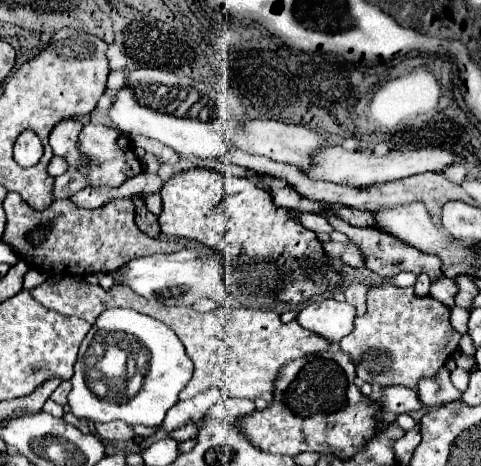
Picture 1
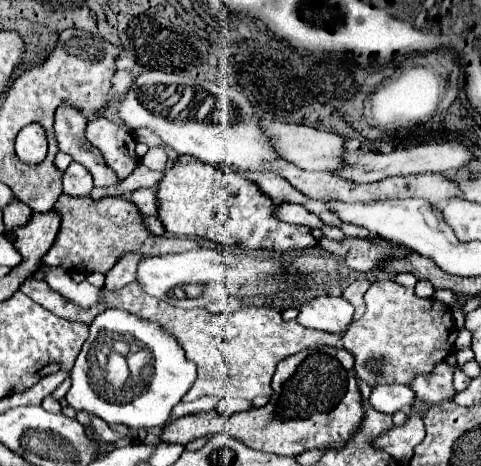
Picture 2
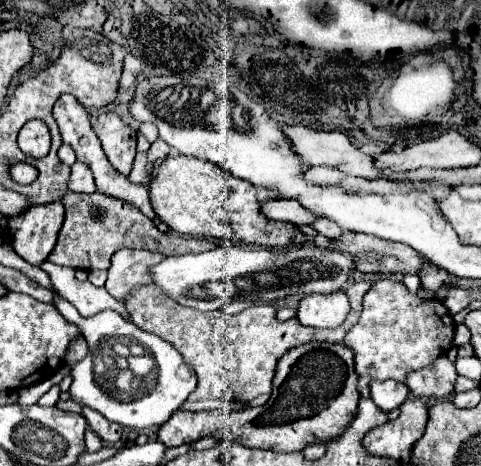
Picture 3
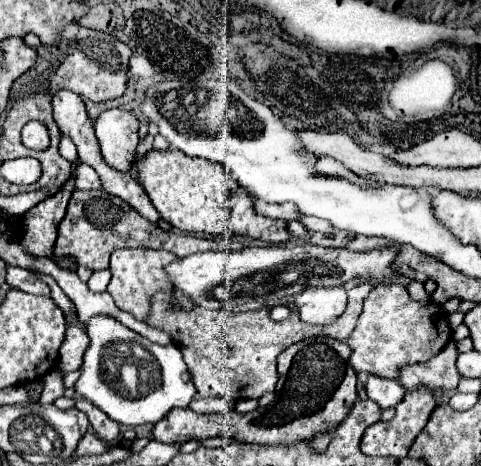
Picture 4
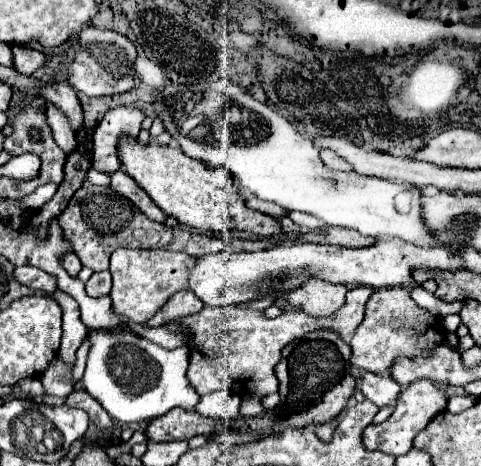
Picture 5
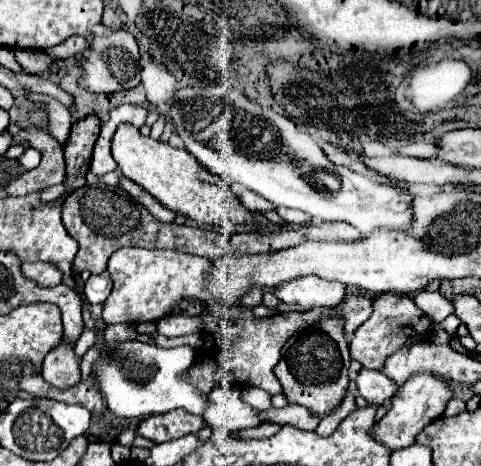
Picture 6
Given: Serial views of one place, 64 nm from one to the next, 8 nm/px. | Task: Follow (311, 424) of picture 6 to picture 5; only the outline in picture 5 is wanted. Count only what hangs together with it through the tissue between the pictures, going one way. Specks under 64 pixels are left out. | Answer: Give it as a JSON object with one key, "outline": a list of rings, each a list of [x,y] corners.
{"outline":[[[243,399],[240,405],[240,414],[244,417],[254,417],[266,411],[257,400]]]}

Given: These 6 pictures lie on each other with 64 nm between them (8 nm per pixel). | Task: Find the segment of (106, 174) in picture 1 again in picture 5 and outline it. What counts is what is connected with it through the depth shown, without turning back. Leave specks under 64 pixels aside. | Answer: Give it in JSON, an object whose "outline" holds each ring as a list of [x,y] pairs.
{"outline":[[[116,106],[108,110],[104,122],[98,122],[98,128],[92,136],[92,168],[106,174],[120,170],[120,162],[116,158],[118,136],[138,136],[142,120],[144,112],[132,106]]]}

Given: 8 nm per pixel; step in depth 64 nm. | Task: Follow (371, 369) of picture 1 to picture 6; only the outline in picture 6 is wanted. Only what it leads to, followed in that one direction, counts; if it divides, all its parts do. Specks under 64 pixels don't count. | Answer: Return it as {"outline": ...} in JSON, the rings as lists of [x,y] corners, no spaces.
{"outline":[[[388,292],[388,296],[376,296],[374,298],[374,312],[372,316],[354,332],[354,338],[350,342],[350,354],[354,360],[358,360],[364,368],[380,370],[386,356],[396,352],[408,338],[426,340],[434,324],[430,318],[414,304],[410,296],[396,296]]]}

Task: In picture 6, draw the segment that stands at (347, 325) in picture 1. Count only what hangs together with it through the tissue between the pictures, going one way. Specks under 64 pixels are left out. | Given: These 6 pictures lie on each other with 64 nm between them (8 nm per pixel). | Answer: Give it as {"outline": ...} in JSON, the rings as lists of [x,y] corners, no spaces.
{"outline":[[[302,276],[272,288],[272,294],[286,304],[298,304],[304,310],[312,308],[336,308],[344,294],[346,286],[340,282],[328,282],[320,276]]]}

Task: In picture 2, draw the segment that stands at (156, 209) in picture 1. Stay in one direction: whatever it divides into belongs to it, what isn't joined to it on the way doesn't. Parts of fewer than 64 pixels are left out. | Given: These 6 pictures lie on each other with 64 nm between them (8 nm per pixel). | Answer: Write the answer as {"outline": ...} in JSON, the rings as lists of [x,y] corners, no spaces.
{"outline":[[[138,188],[130,194],[130,200],[140,208],[144,216],[156,216],[156,194],[154,188]]]}

